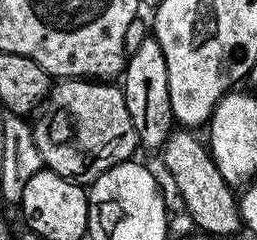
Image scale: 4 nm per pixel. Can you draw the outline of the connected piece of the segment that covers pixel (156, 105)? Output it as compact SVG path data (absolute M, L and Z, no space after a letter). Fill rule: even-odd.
M147 37L132 55L127 56L122 72L122 90L126 97L126 109L130 109L130 121L134 121L136 137L141 148L159 152L174 130L170 105L170 81L166 73L166 57L162 57L162 45L154 37Z

